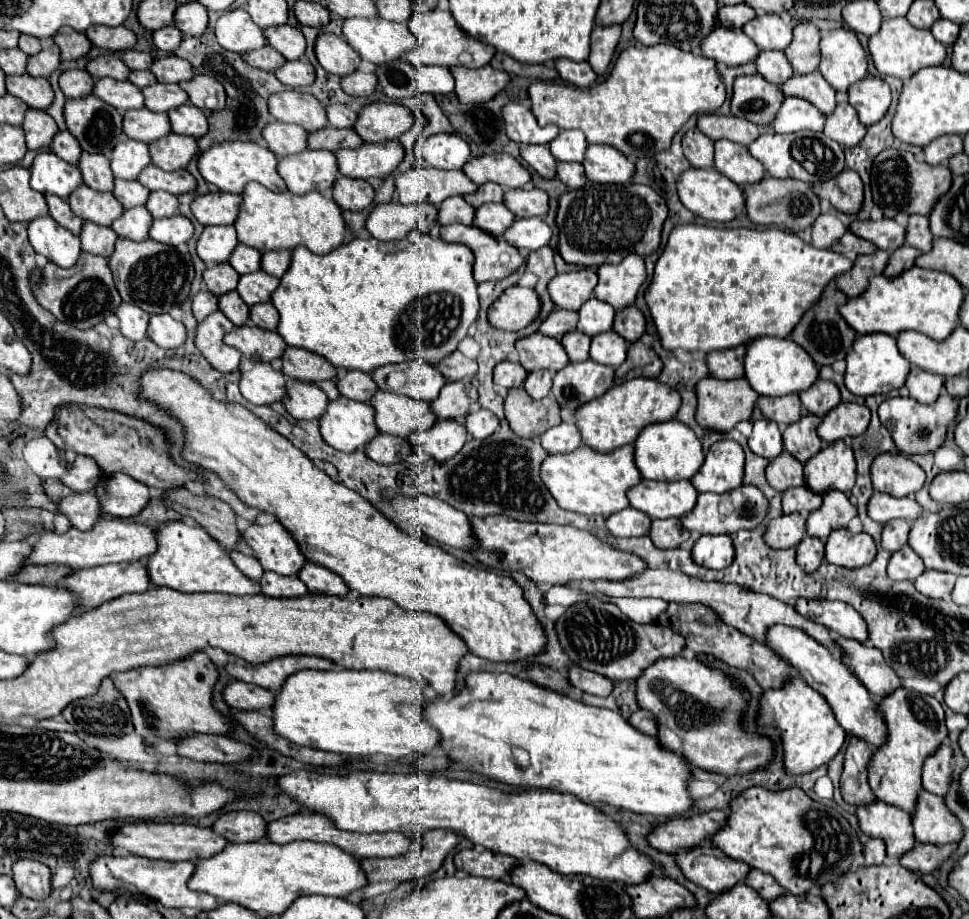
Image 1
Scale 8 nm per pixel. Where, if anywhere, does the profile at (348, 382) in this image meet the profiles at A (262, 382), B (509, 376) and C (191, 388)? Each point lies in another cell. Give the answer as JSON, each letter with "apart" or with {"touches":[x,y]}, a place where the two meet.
{"A":"apart","B":"apart","C":"apart"}

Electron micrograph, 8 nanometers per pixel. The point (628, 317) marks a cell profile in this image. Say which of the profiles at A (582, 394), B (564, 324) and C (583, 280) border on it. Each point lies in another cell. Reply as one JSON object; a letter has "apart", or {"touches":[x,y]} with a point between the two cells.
{"A":"apart","B":"apart","C":"apart"}

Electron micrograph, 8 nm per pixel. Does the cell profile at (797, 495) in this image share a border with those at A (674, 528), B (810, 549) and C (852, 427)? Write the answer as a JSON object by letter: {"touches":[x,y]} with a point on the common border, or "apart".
{"A":"apart","B":"apart","C":"apart"}

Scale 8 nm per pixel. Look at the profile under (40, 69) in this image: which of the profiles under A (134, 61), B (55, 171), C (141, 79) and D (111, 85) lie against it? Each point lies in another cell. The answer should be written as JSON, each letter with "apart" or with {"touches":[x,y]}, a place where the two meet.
{"A":"apart","B":"apart","C":"apart","D":"apart"}

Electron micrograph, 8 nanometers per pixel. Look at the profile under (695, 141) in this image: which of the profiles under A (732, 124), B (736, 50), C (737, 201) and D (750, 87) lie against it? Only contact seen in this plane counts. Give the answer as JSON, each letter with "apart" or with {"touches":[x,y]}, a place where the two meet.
{"A":{"touches":[704,134]},"B":"apart","C":{"touches":[702,167]},"D":"apart"}

